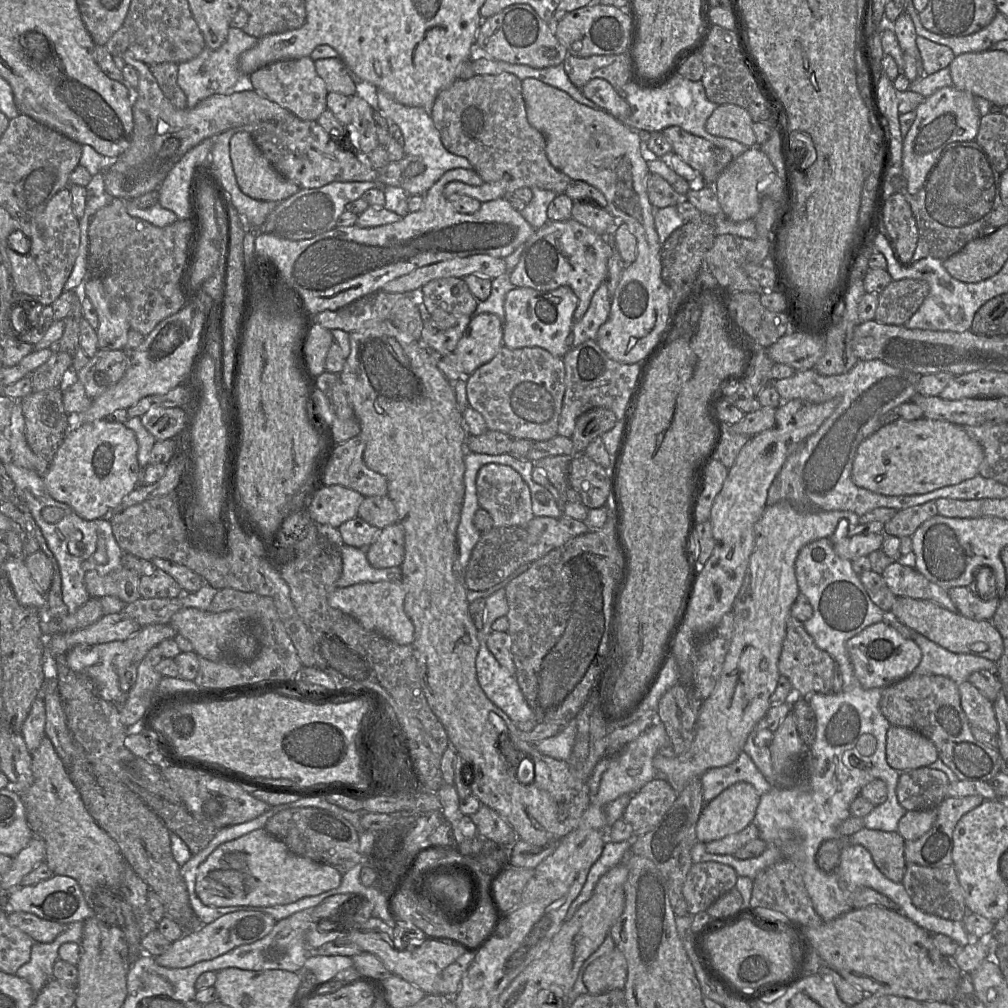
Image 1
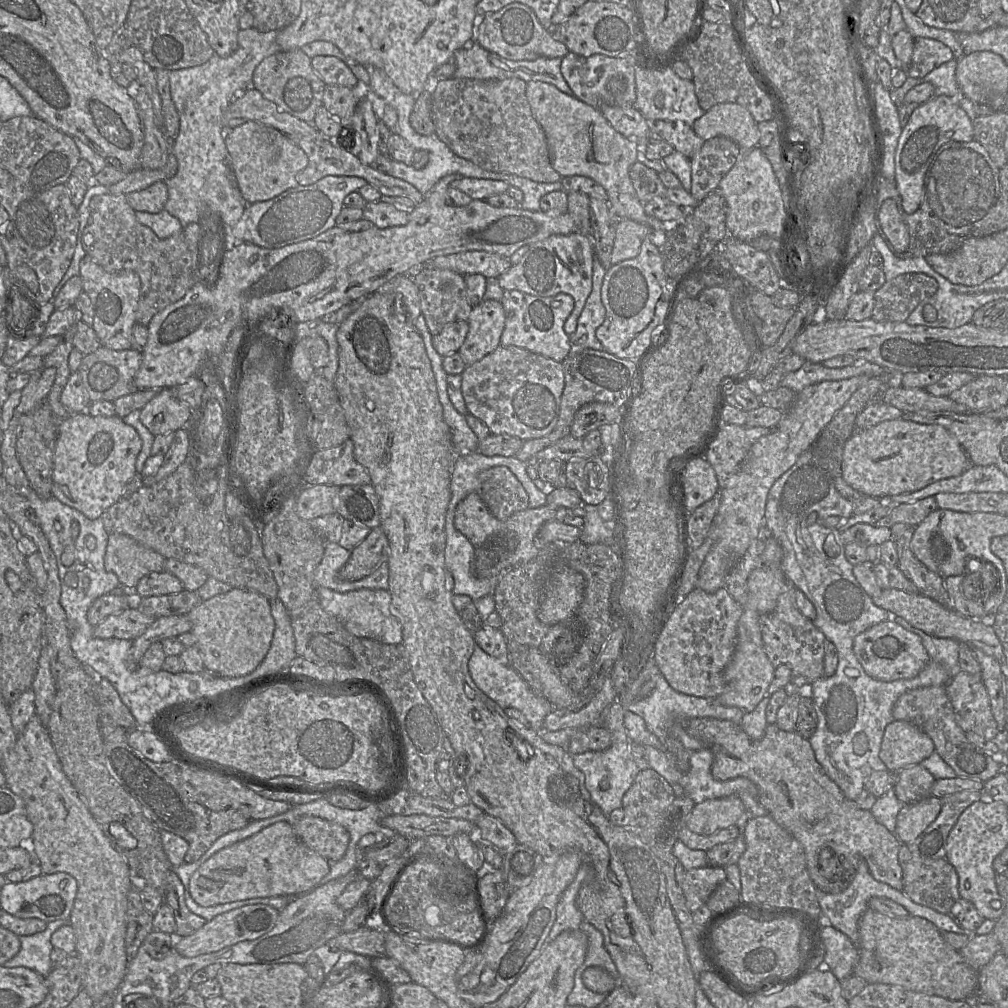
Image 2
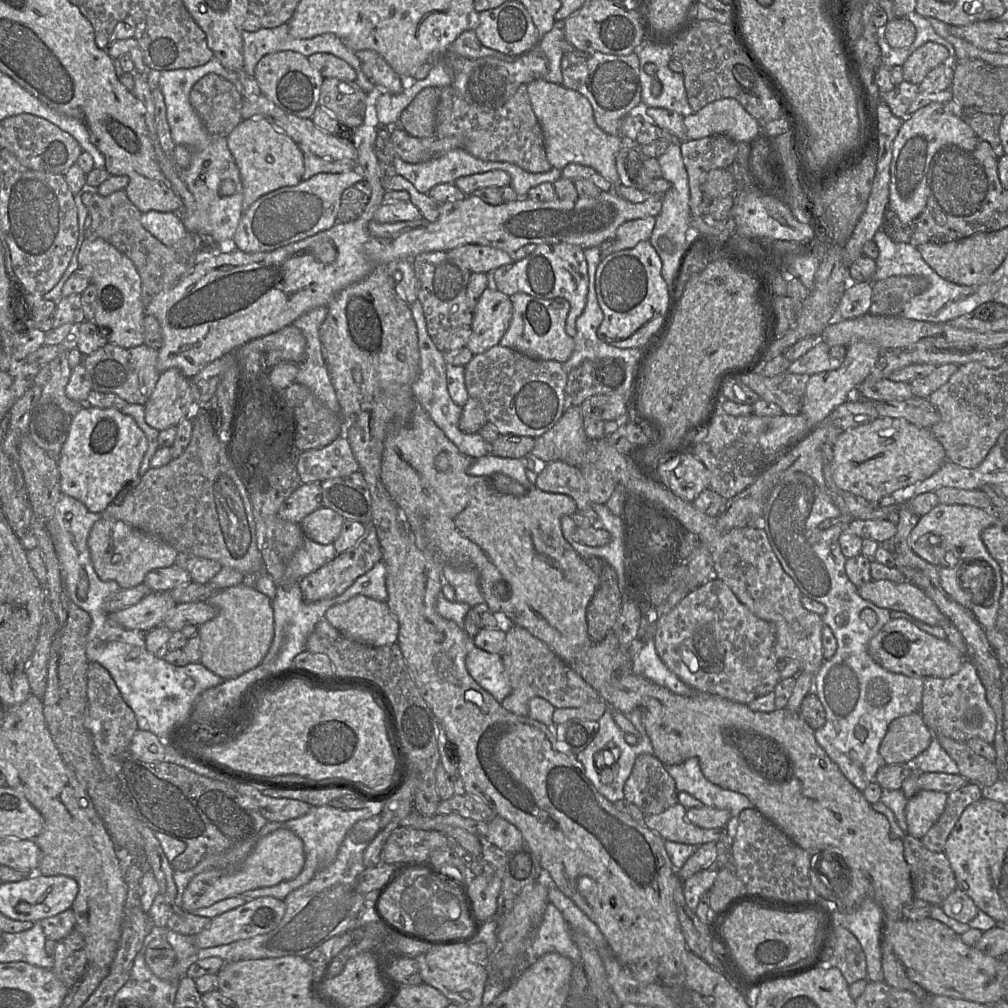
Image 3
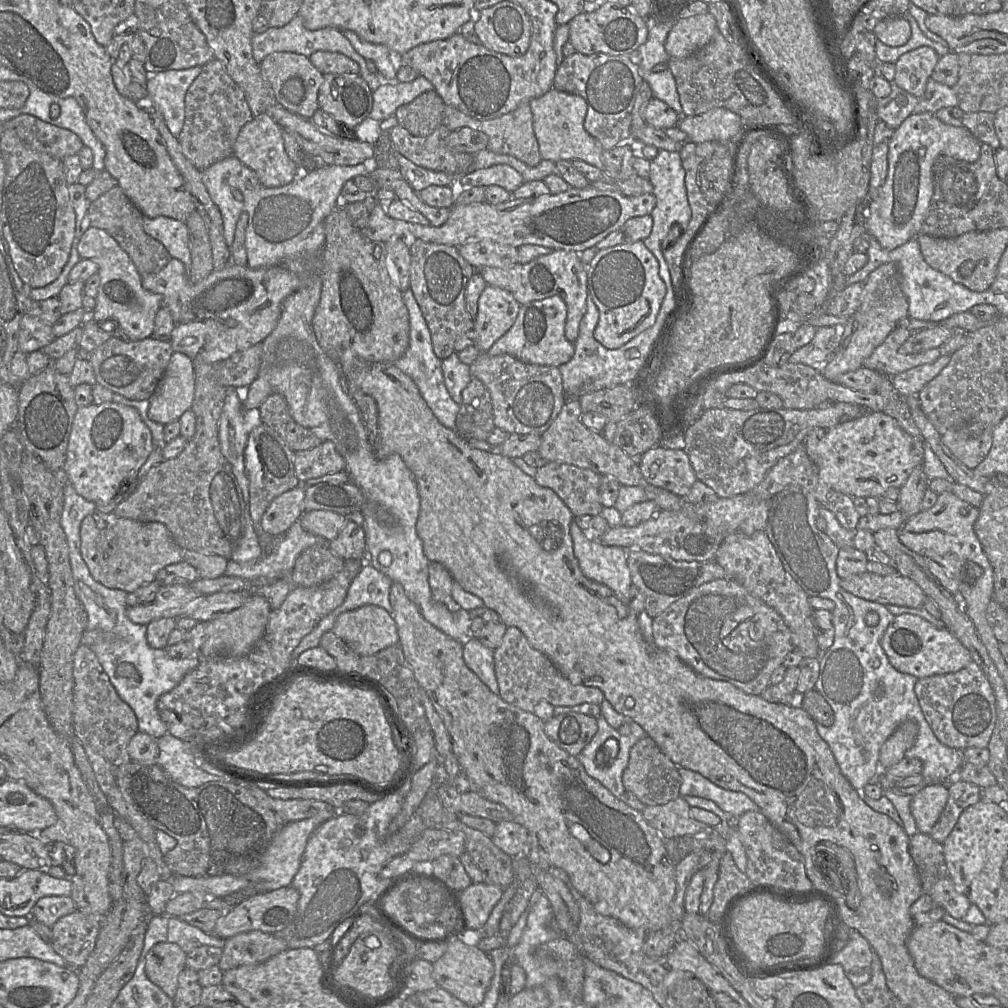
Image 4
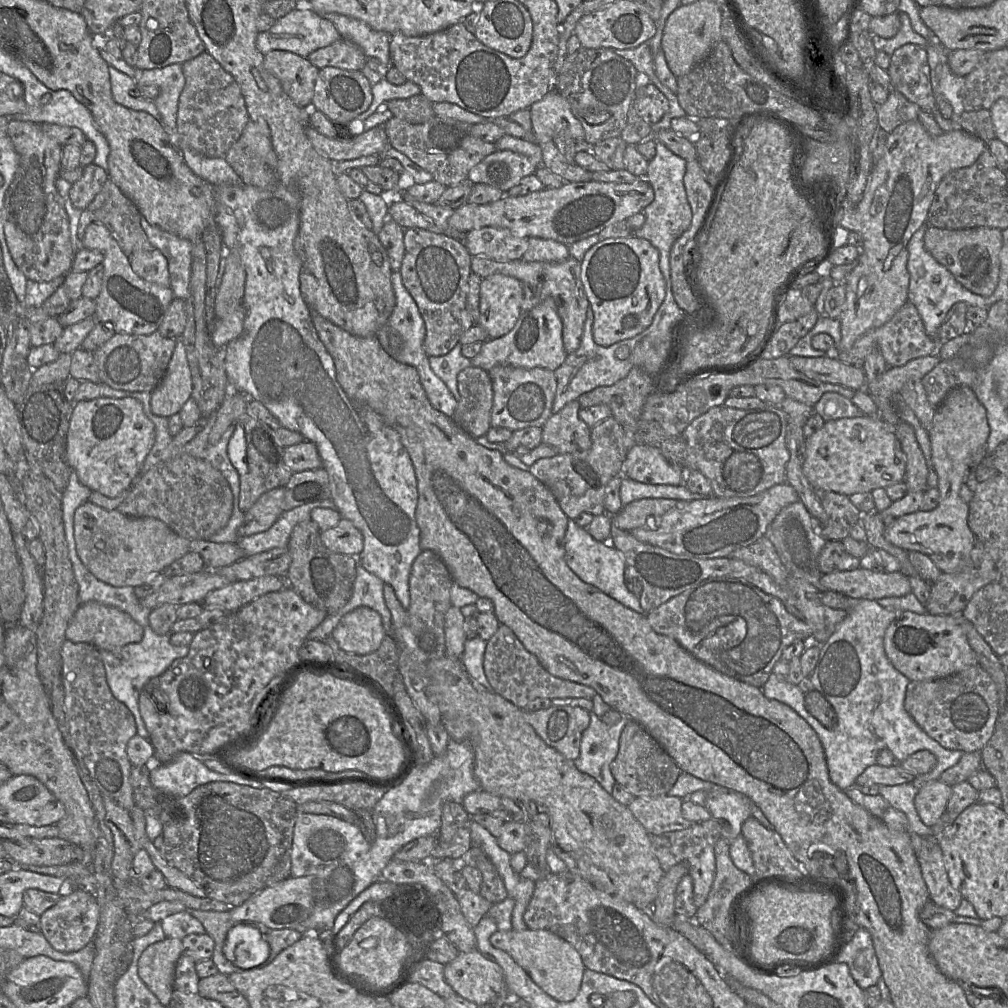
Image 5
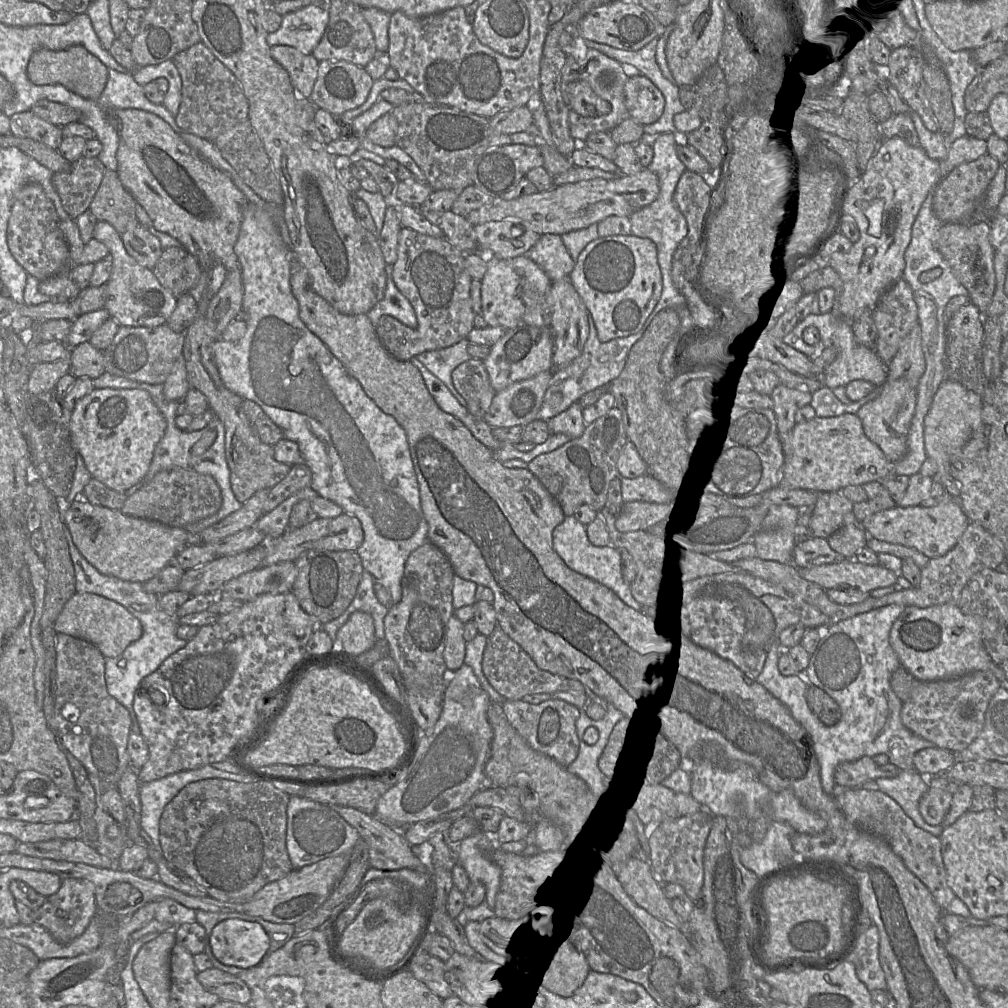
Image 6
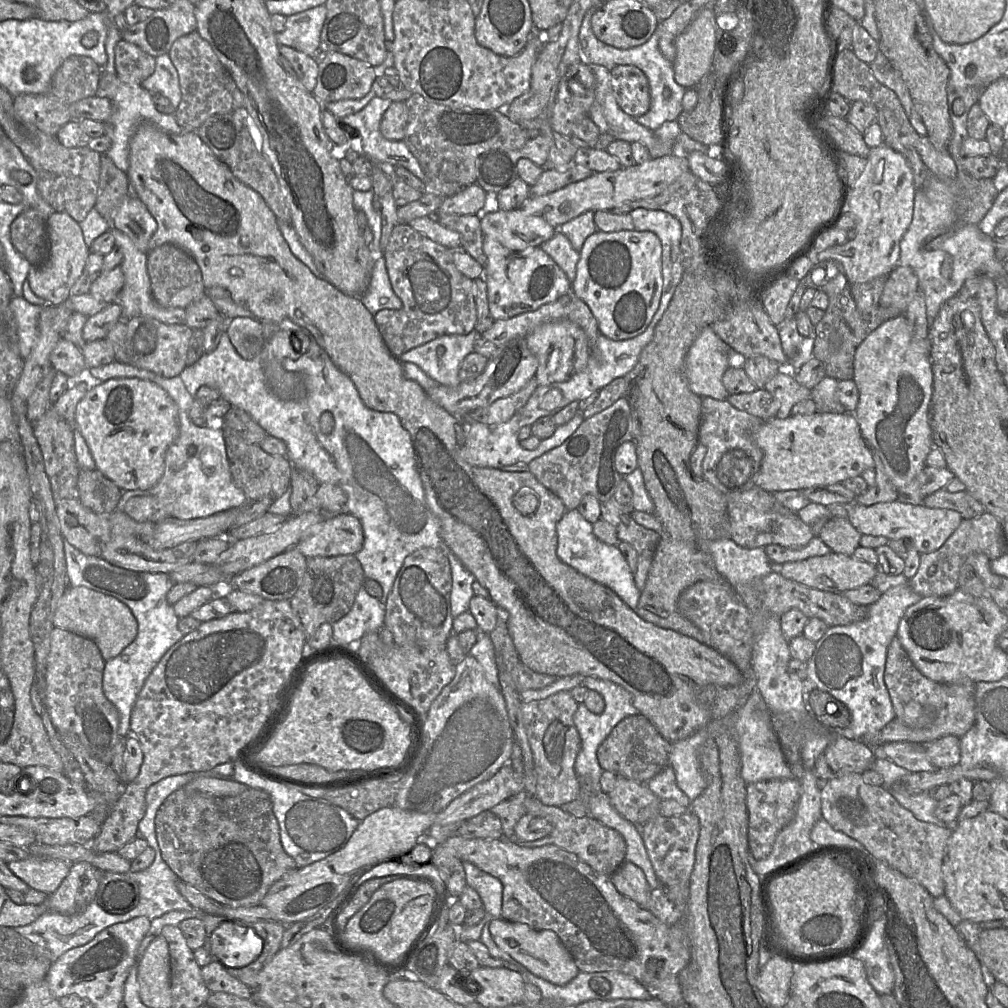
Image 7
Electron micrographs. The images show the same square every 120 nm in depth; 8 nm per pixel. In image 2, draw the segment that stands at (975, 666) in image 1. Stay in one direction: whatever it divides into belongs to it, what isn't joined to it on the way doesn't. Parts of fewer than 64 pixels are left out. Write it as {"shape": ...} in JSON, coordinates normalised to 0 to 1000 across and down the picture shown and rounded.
{"shape":[[[883,611],[885,617],[891,618],[899,625],[910,629],[918,642],[922,655],[918,663],[908,671],[912,673],[925,674],[932,676],[932,681],[938,681],[951,664],[951,644],[953,639],[942,633],[931,633],[912,625],[903,620],[899,615],[892,611]]]}

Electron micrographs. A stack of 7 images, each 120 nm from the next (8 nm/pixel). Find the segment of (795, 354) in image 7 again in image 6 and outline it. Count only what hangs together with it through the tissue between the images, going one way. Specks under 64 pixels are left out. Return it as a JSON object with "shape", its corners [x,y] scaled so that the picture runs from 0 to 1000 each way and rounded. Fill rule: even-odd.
{"shape":[[[827,307],[821,311],[803,312],[776,336],[780,341],[799,351],[804,356],[812,354],[819,344],[828,344],[830,346],[830,354],[817,366],[814,374],[816,382],[823,386],[832,383],[838,384],[846,377],[859,377],[872,384],[880,377],[881,361],[872,355],[866,345],[861,345],[851,338],[846,329],[844,318],[839,317]],[[804,323],[811,324],[814,331],[814,338],[809,342],[801,341],[797,335],[799,326]]]}

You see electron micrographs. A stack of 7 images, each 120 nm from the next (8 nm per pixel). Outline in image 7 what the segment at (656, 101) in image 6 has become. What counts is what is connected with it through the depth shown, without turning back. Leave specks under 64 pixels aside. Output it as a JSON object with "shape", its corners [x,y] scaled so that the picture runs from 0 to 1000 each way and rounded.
{"shape":[[[613,64],[605,68],[605,83],[614,106],[627,117],[645,107],[645,86],[641,74],[629,64]]]}

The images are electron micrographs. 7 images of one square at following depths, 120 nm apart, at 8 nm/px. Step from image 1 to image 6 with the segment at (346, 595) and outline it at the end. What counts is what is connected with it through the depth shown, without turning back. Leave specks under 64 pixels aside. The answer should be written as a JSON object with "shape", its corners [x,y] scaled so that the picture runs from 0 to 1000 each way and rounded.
{"shape":[[[359,606],[349,608],[336,623],[334,635],[344,650],[353,652],[367,645],[374,636],[370,612]]]}

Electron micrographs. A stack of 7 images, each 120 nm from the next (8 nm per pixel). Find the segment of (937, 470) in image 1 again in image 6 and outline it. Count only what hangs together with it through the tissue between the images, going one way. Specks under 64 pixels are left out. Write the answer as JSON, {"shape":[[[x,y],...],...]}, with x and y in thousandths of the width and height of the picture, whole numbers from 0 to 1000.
{"shape":[[[839,410],[827,414],[812,414],[790,420],[777,437],[778,461],[773,482],[816,488],[833,488],[843,481],[876,478],[887,469],[885,460],[871,441],[857,430],[854,416]]]}

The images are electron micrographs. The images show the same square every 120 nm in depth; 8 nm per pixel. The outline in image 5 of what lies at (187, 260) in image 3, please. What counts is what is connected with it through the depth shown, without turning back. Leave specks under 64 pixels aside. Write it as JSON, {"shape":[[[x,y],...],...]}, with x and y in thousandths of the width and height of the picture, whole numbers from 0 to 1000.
{"shape":[[[109,177],[85,207],[91,220],[103,223],[125,254],[153,247],[140,224],[137,206]]]}

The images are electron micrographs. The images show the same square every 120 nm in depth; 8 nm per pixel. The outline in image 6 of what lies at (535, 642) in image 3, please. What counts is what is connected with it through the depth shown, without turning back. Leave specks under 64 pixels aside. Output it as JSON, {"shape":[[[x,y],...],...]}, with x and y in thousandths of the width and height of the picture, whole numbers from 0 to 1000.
{"shape":[[[494,620],[488,629],[483,632],[478,663],[486,679],[503,694],[518,694],[522,689],[534,688],[550,688],[554,686],[582,687],[581,682],[573,675],[537,665],[529,654]]]}

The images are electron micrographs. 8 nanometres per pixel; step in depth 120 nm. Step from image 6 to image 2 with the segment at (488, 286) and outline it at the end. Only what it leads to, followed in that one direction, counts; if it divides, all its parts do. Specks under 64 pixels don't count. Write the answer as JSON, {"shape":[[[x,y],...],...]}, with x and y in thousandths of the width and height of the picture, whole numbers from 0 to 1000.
{"shape":[[[479,298],[464,315],[465,327],[454,347],[463,363],[477,357],[497,342],[501,309],[497,299]]]}

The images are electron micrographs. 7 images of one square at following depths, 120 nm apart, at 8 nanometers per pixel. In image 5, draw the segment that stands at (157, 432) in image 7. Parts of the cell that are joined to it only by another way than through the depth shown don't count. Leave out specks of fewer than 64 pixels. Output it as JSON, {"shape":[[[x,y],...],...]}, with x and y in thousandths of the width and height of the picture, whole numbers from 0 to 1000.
{"shape":[[[100,393],[73,400],[66,431],[65,456],[82,481],[114,494],[129,485],[154,437],[153,420],[143,410],[138,397]]]}

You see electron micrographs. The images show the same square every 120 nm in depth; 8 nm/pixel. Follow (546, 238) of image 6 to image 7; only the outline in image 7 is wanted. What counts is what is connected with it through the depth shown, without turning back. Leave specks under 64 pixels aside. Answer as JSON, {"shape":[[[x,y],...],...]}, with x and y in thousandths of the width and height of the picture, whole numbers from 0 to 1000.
{"shape":[[[552,229],[549,235],[535,245],[549,257],[567,281],[571,275],[575,250],[567,245],[564,237],[559,231]]]}

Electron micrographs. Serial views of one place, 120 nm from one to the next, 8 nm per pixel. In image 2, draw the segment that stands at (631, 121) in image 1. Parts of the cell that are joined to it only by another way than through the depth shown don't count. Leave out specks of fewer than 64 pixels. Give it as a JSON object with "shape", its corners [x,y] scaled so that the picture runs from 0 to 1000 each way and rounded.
{"shape":[[[631,63],[630,83],[631,99],[628,105],[642,120],[676,119],[687,126],[688,121],[700,112],[693,104],[688,79],[675,77],[667,66],[652,70],[644,69]]]}

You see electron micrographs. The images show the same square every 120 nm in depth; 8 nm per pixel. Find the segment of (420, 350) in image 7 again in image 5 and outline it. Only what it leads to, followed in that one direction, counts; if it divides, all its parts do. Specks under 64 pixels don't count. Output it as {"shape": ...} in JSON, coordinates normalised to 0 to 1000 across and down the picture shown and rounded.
{"shape":[[[454,340],[440,353],[426,354],[426,361],[430,369],[443,382],[453,399],[457,393],[453,382],[455,369],[468,363],[467,356],[458,352],[458,341]]]}

